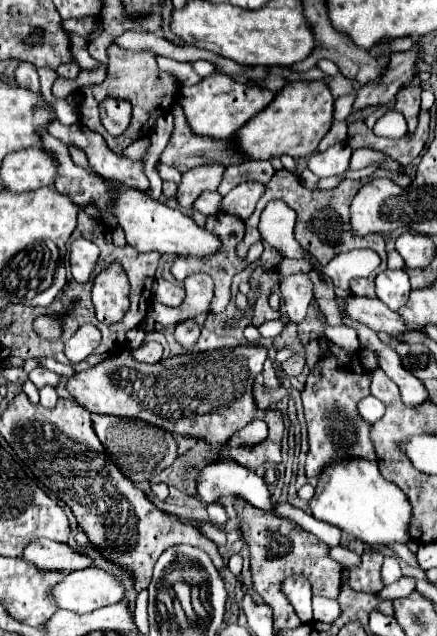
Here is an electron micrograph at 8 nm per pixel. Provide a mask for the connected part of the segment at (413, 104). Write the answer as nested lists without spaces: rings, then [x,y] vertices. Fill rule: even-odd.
[[[409,84],[409,86],[405,86],[405,88],[399,90],[393,110],[401,112],[401,114],[405,116],[409,130],[415,130],[415,126],[417,126],[419,104],[421,104],[421,88],[419,88],[419,86]]]

